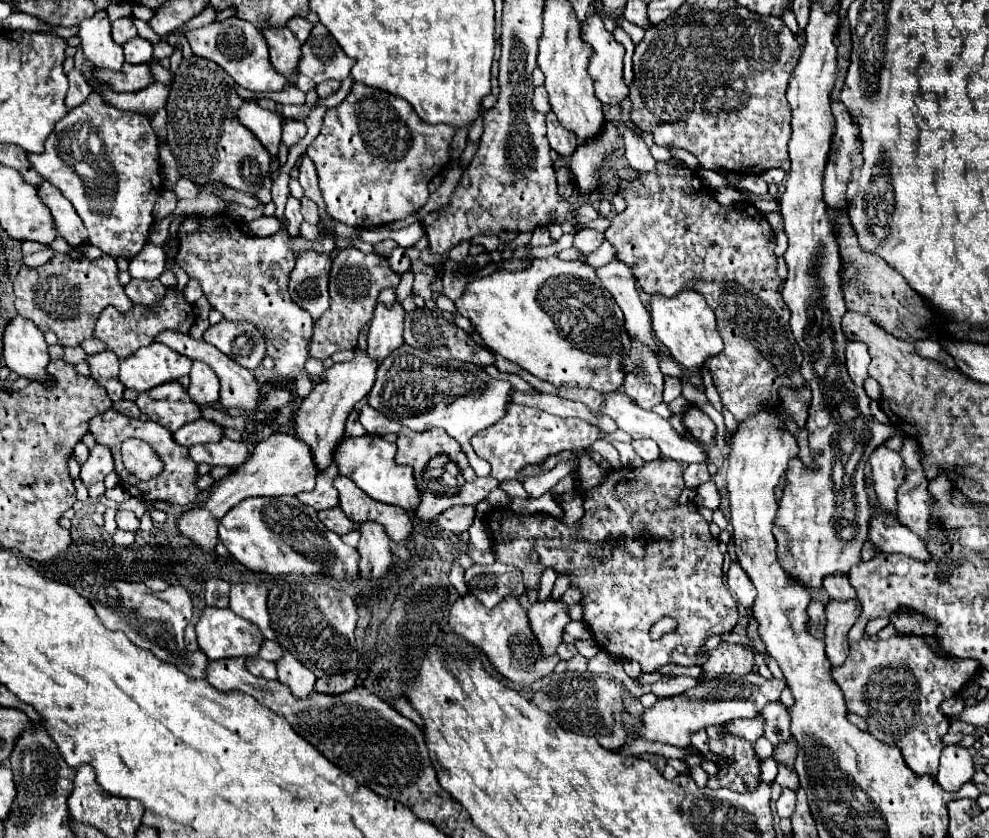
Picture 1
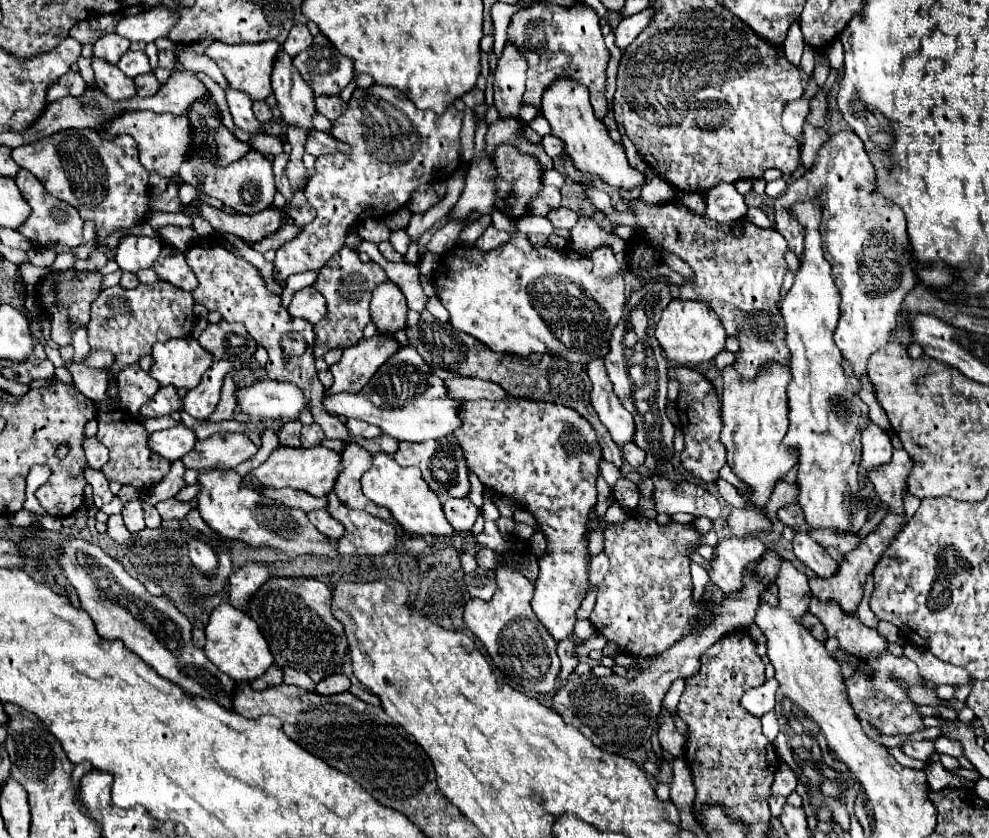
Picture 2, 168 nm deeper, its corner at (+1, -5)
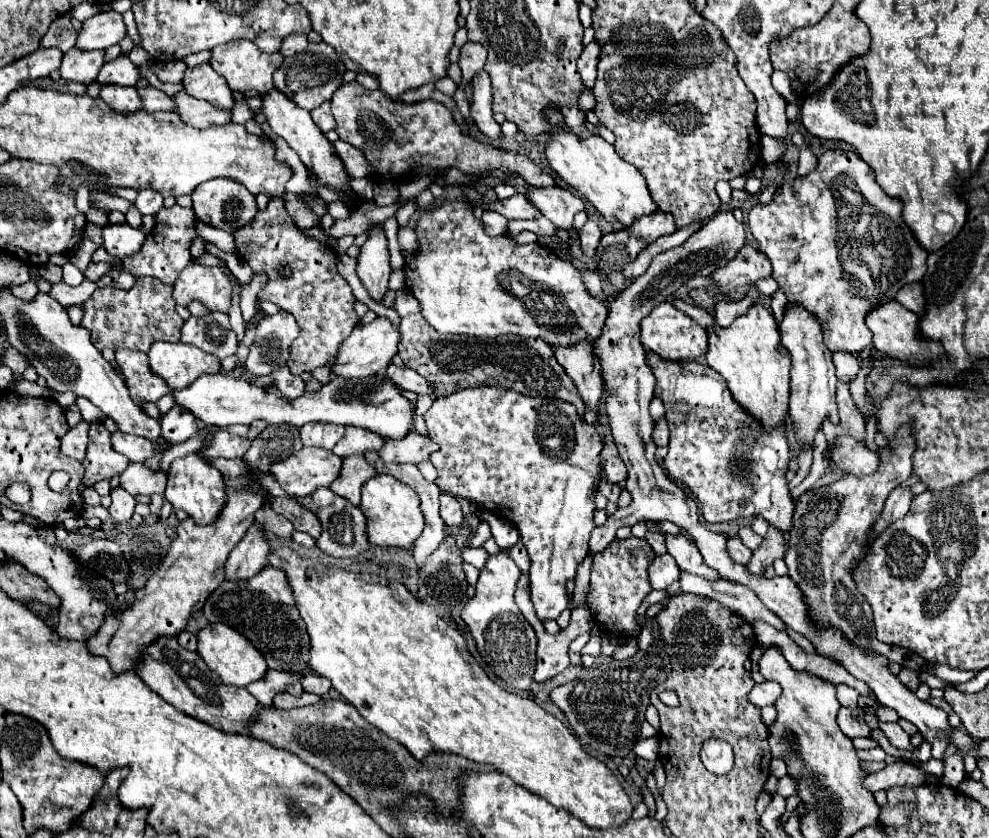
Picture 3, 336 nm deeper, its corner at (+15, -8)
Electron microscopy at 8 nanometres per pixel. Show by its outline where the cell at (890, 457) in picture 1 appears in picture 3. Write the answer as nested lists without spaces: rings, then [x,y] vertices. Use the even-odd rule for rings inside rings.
[[[840,382],[836,384],[836,402],[838,402],[838,412],[840,412],[840,422],[832,424],[830,420],[824,422],[824,434],[828,444],[832,446],[838,434],[850,434],[852,438],[856,438],[858,442],[864,442],[866,438],[866,424],[858,412],[858,408],[854,406],[854,400],[850,396],[850,388],[848,382]]]

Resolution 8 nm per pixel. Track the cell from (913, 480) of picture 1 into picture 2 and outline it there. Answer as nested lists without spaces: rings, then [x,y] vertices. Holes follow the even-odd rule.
[[[894,449],[892,461],[888,465],[882,465],[878,469],[868,471],[868,477],[878,493],[878,497],[882,499],[882,503],[886,503],[890,507],[890,513],[898,513],[904,515],[904,493],[908,491],[908,475],[912,469],[912,459],[904,449]]]

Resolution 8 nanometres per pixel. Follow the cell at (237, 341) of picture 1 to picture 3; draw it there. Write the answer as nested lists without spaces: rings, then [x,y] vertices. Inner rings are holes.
[[[208,312],[206,316],[190,316],[180,328],[180,342],[192,344],[224,360],[238,348],[236,334],[224,312]]]

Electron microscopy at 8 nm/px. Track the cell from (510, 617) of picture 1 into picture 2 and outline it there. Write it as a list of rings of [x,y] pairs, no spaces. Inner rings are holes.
[[[514,567],[496,569],[496,593],[490,601],[468,601],[464,607],[464,625],[482,641],[494,665],[502,675],[514,677],[514,685],[532,693],[550,693],[556,687],[560,673],[560,659],[556,655],[556,643],[538,623],[530,609],[534,585]]]

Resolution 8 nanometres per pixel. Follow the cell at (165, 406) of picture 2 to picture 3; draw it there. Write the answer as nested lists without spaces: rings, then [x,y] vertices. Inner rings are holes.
[[[116,350],[116,362],[122,368],[125,378],[128,378],[128,390],[136,404],[142,404],[146,400],[158,402],[158,398],[170,392],[168,384],[164,384],[160,376],[150,372],[148,356],[144,352]]]

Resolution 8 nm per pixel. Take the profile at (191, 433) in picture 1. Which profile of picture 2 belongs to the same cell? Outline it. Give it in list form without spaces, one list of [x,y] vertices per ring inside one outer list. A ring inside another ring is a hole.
[[[176,425],[172,429],[156,431],[148,439],[148,447],[170,461],[176,461],[186,453],[190,453],[194,449],[194,443],[196,443],[196,433],[186,425]]]

